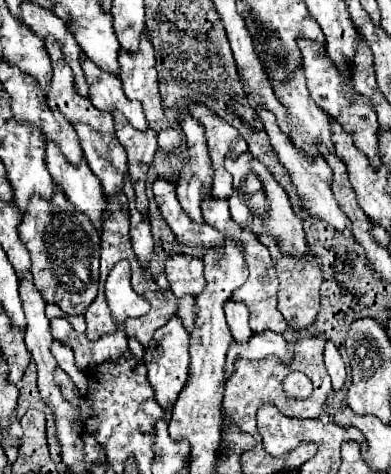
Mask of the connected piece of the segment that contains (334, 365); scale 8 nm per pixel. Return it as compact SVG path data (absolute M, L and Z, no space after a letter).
M327 341L327 345L325 345L325 367L327 367L327 373L331 375L333 389L341 389L345 383L345 363L343 363L337 347L333 345L333 341Z

